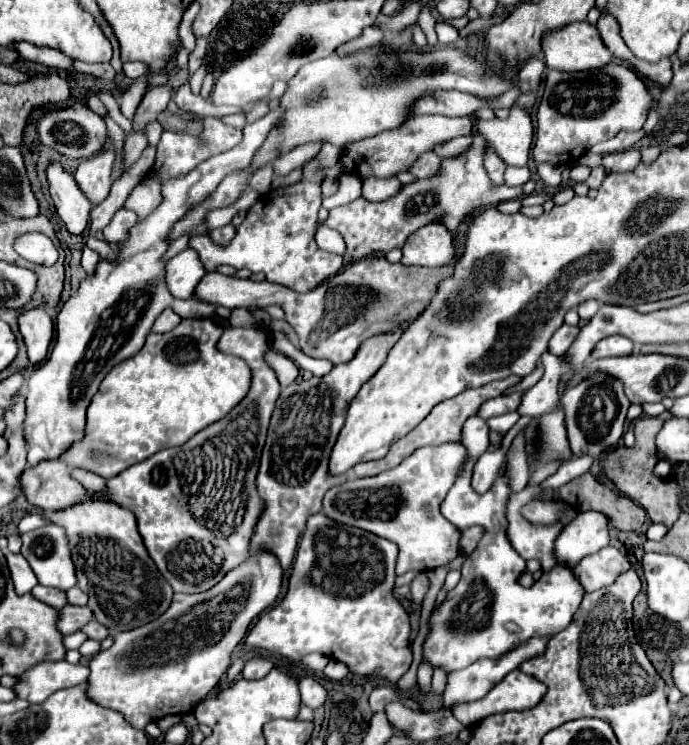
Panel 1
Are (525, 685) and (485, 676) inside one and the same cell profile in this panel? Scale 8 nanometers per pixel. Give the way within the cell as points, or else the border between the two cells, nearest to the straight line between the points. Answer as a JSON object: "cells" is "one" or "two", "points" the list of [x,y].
{"cells":"two","points":[[452,710],[455,704],[466,704],[482,699],[510,671],[520,668]]}

